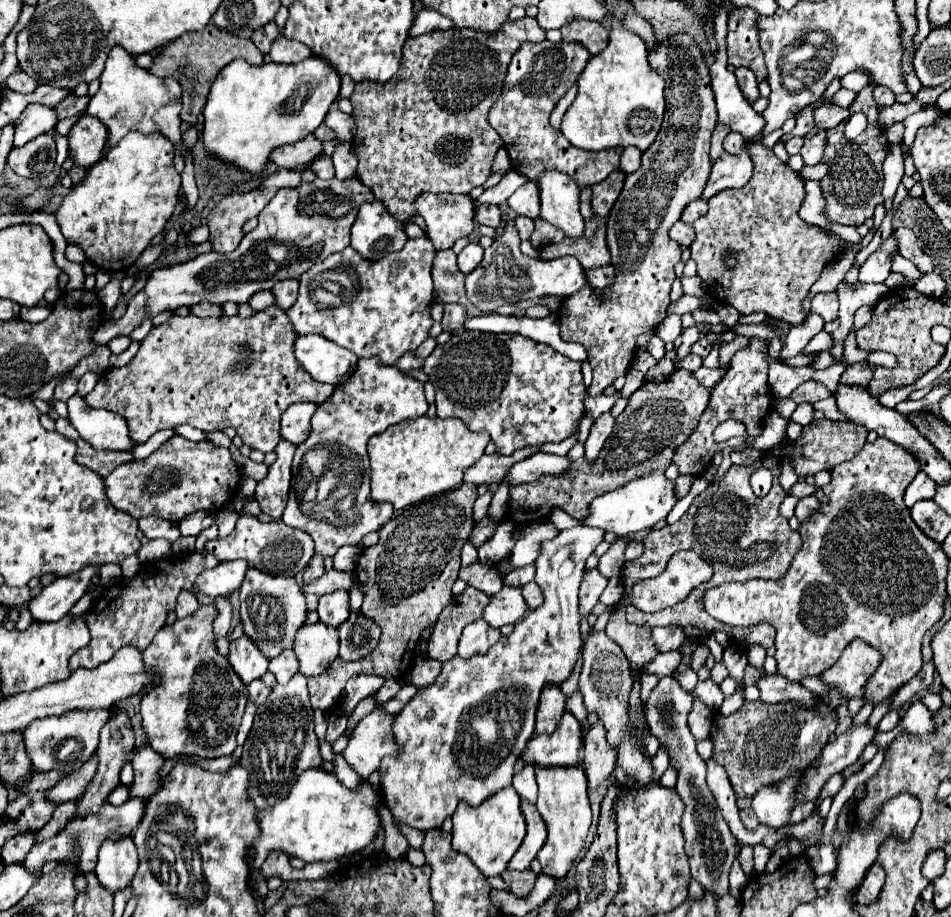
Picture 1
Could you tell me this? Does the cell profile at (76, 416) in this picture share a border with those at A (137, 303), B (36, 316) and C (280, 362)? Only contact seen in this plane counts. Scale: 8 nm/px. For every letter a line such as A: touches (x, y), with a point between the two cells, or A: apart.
A: apart
B: apart
C: touches (114, 413)

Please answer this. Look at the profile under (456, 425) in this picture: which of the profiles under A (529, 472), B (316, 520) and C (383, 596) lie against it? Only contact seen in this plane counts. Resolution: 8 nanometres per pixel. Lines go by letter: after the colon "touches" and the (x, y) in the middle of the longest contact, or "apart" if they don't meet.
A: apart
B: touches (369, 460)
C: touches (429, 496)

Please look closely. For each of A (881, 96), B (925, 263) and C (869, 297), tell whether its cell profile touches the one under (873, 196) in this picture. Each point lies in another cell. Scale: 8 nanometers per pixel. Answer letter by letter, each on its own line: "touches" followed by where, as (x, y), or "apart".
A: touches (874, 98)
B: apart
C: apart

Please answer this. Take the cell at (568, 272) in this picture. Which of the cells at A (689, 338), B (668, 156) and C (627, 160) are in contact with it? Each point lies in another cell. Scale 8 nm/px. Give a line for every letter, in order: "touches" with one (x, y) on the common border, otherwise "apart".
A: apart
B: touches (574, 292)
C: apart

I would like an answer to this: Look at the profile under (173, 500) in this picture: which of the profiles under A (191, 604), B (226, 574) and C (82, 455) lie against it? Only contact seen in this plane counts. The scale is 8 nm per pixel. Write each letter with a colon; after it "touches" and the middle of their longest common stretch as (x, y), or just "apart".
A: apart
B: apart
C: touches (116, 467)

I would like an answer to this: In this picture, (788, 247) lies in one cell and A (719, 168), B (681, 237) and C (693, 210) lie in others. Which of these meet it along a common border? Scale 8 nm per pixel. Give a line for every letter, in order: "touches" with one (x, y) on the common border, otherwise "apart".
A: touches (746, 182)
B: touches (694, 236)
C: touches (704, 214)

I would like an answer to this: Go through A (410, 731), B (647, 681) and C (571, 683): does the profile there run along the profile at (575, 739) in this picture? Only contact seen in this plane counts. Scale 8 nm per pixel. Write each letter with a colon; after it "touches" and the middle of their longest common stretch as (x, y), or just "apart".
A: touches (526, 746)
B: apart
C: apart

